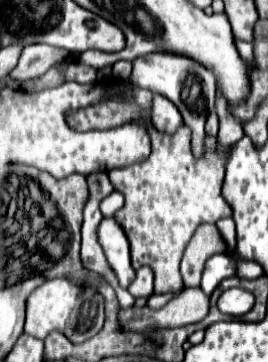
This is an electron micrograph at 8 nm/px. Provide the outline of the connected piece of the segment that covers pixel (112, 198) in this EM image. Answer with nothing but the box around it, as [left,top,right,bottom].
[100,192,124,216]

